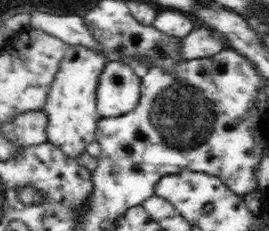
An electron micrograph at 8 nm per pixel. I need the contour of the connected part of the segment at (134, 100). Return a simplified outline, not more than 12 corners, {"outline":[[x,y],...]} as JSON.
{"outline":[[125,61],[104,65],[96,87],[102,118],[131,113],[143,78]]}

